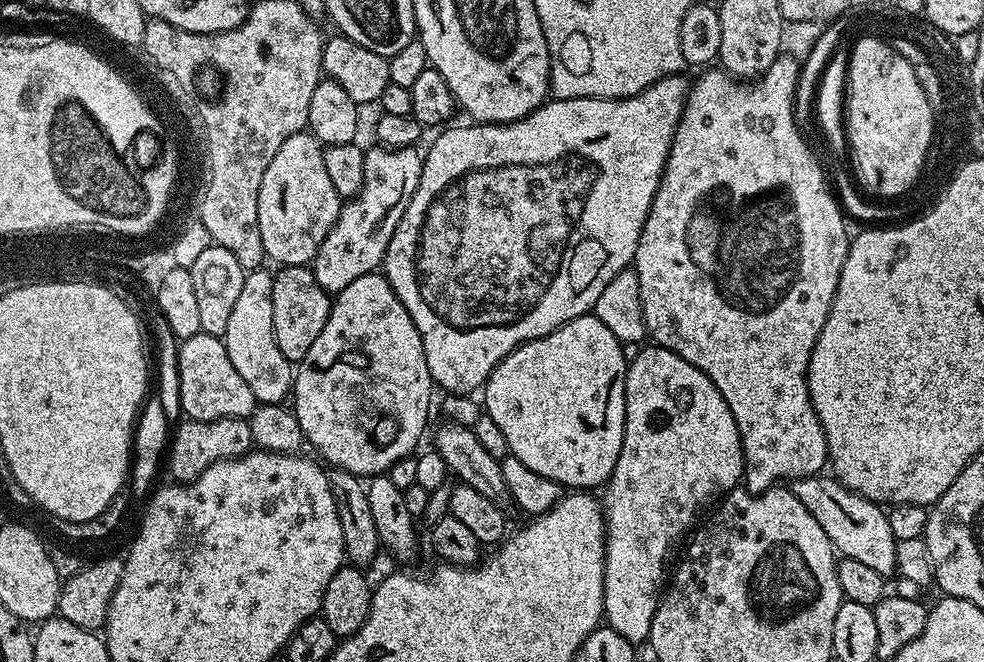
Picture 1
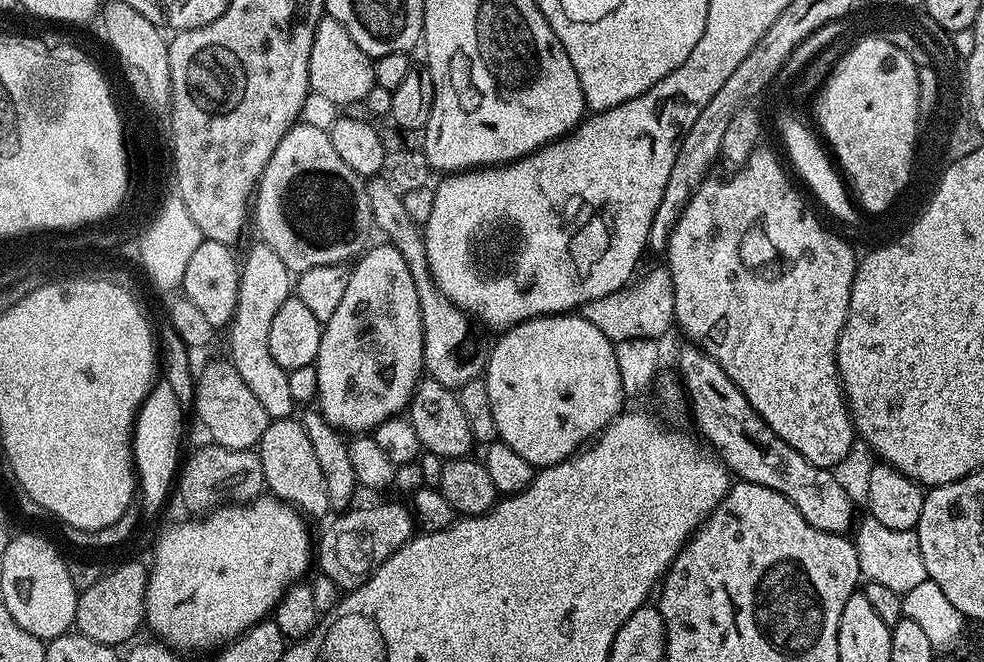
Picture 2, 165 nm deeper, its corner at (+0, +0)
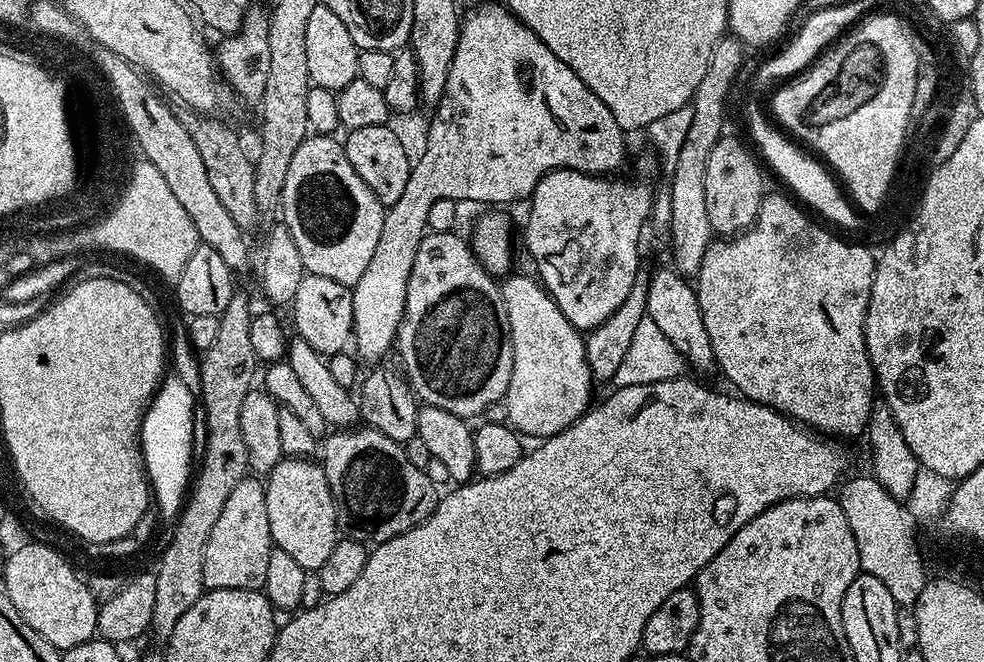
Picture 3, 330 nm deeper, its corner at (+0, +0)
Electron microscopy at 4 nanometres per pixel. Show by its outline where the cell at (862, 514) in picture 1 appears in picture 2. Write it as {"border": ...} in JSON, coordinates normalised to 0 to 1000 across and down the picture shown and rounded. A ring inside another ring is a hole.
{"border":[[[698,524],[688,535],[685,556],[691,579],[695,582],[698,615],[703,615],[703,628],[711,645],[710,657],[727,678],[741,715],[752,725],[778,734],[795,746],[795,752],[803,757],[811,776],[823,789],[823,795],[836,804],[861,805],[868,792],[868,757],[853,734],[847,715],[819,698],[819,692],[807,680],[807,674],[795,668],[795,662],[783,650],[770,619],[762,613],[758,595],[746,583],[734,553],[730,553],[730,547],[726,547],[726,541],[722,541],[722,535],[712,526]]]}

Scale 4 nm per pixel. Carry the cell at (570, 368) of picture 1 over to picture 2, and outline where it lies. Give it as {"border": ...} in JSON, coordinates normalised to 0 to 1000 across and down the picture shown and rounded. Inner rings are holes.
{"border":[[[566,474],[564,477],[545,477],[541,483],[533,483],[529,489],[524,489],[521,495],[515,497],[512,508],[504,521],[499,521],[496,532],[496,547],[490,563],[490,573],[494,583],[494,595],[498,595],[498,619],[502,619],[502,637],[506,644],[506,656],[511,669],[518,674],[525,686],[530,686],[535,698],[539,698],[542,707],[548,710],[558,707],[578,695],[586,683],[590,681],[599,668],[606,663],[635,615],[636,600],[632,589],[632,565],[628,565],[628,541],[626,539],[626,520],[618,514],[612,500],[595,483],[589,474]]]}

